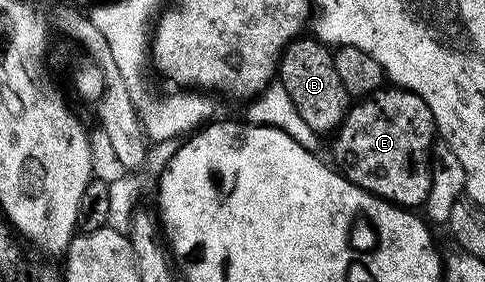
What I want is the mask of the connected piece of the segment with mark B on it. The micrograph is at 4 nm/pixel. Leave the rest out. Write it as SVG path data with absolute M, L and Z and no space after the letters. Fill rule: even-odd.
M298 36L289 43L285 53L281 56L281 65L279 67L279 84L291 96L295 108L299 108L299 116L312 130L316 126L329 126L333 129L335 122L341 122L337 118L337 104L351 104L351 96L347 88L343 88L343 80L339 80L339 72L335 72L335 60L333 59L333 50L320 42L315 36Z

